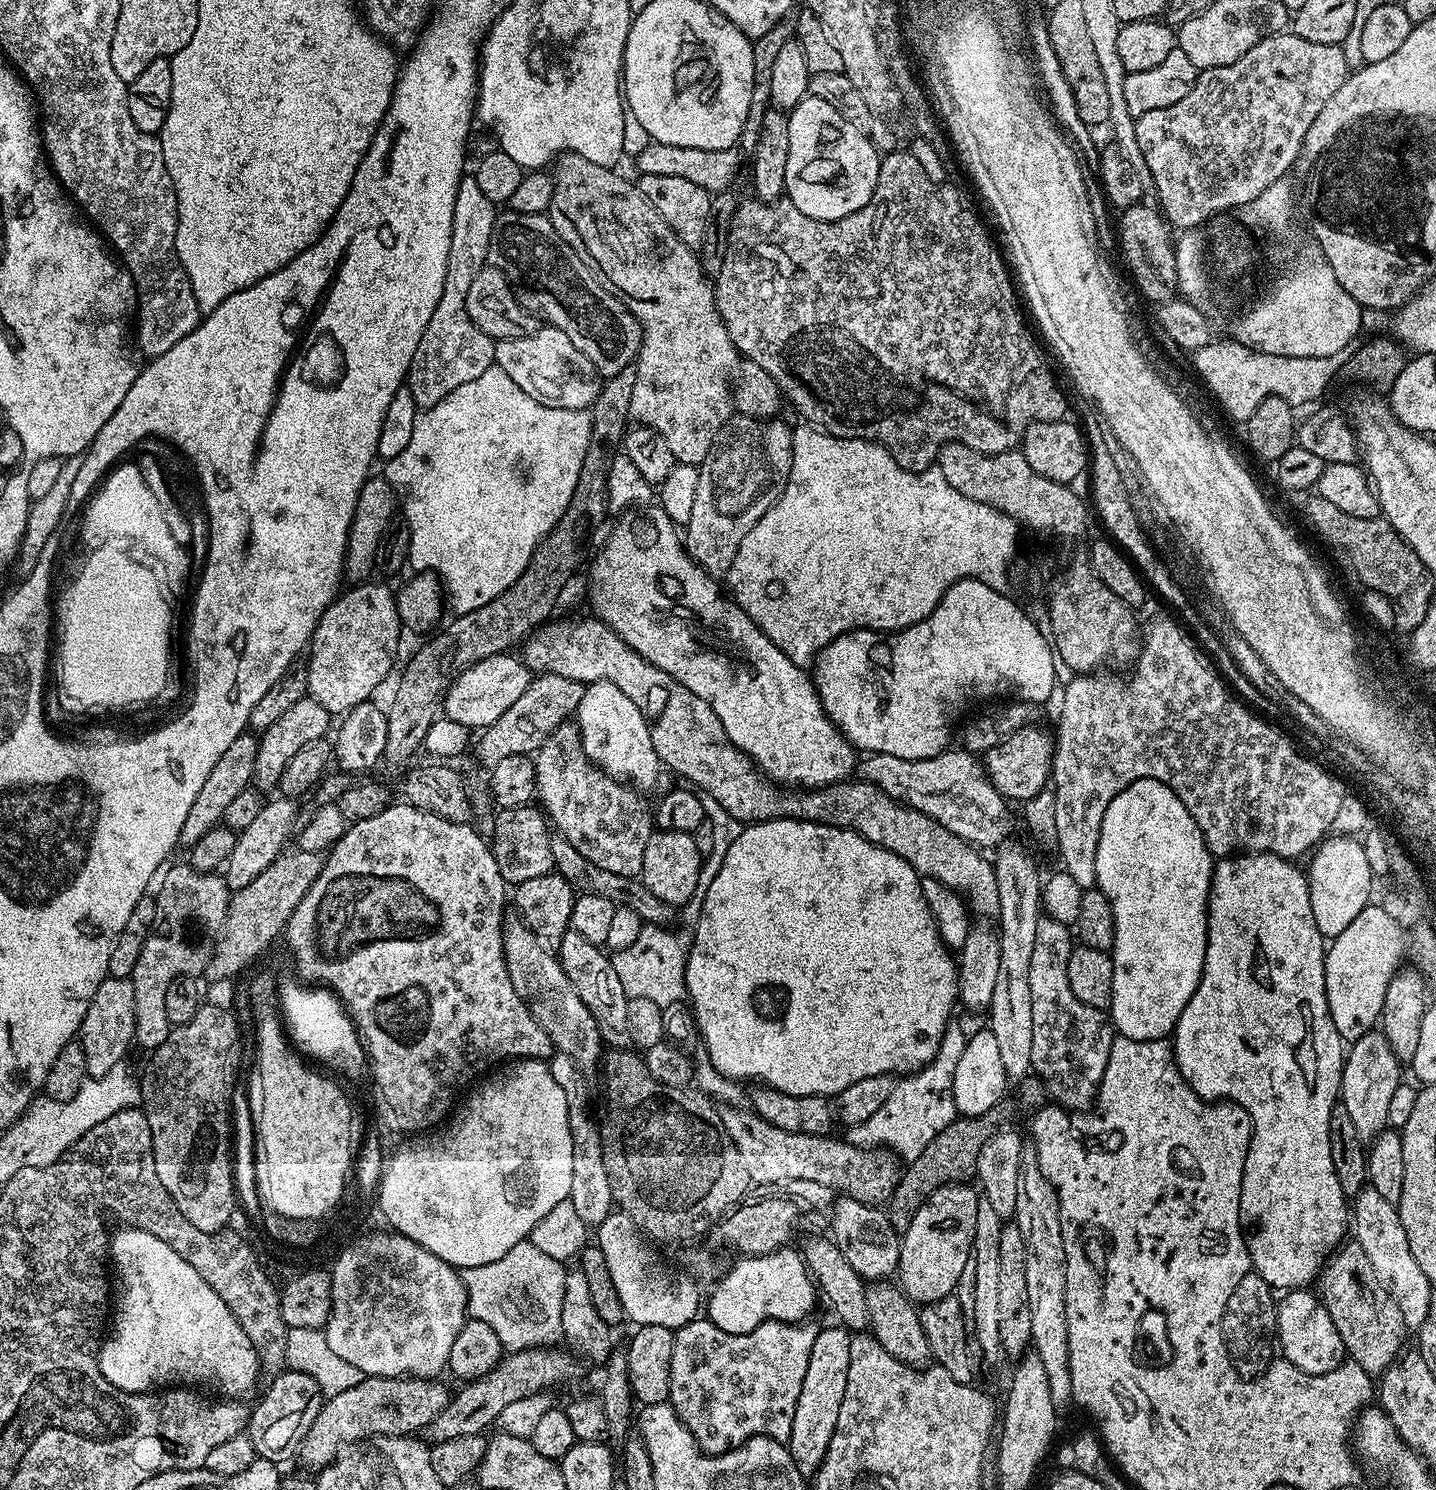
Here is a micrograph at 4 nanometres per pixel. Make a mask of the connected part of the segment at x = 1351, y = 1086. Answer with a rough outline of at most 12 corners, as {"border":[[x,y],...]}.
{"border":[[1383,1031],[1351,1041],[1339,1101],[1358,1138],[1388,1128],[1401,1061]]}

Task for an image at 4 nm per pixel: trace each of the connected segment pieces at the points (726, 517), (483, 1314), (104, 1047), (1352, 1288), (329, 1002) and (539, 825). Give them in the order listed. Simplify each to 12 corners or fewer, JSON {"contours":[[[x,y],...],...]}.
{"contours":[[[730,418],[686,550],[723,577],[787,476],[783,424]],[[532,1244],[467,1269],[509,1353],[560,1344],[565,1265]],[[108,976],[80,1023],[88,1076],[133,1047],[134,986]],[[1366,1250],[1323,1269],[1322,1299],[1351,1363],[1393,1367],[1406,1325]],[[318,986],[278,996],[281,1021],[305,1057],[350,1078],[366,1050],[347,1009]],[[501,808],[490,847],[505,882],[551,873],[549,817]]]}

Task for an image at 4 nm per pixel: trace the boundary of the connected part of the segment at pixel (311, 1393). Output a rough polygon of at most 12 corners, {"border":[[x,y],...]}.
{"border":[[284,1370],[246,1425],[257,1457],[277,1466],[318,1418],[319,1384]]}

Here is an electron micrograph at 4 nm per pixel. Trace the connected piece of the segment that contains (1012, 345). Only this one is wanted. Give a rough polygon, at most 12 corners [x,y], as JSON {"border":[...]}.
{"border":[[911,151],[841,220],[744,200],[732,345],[923,473],[1068,408]]}

